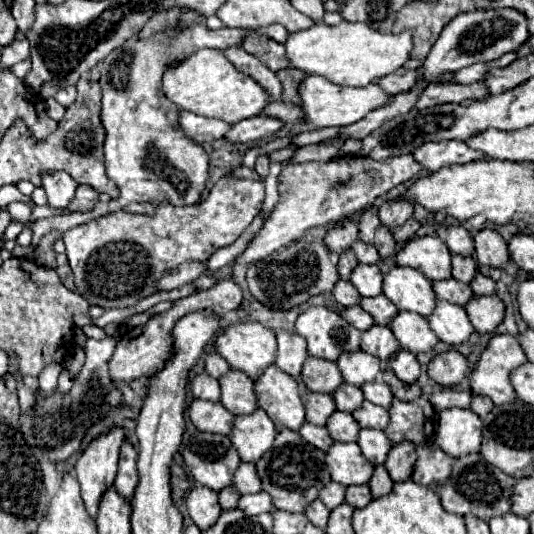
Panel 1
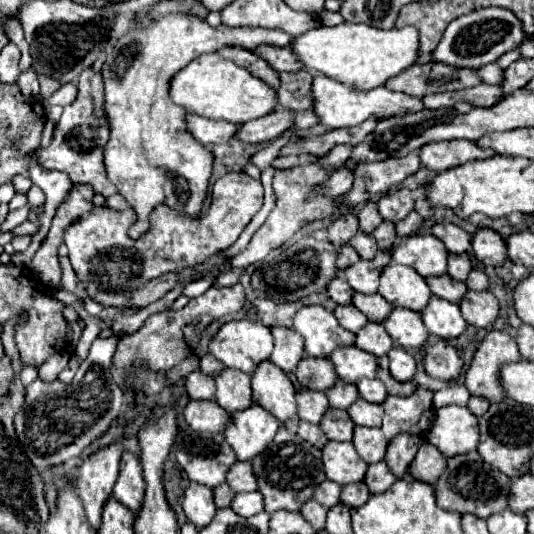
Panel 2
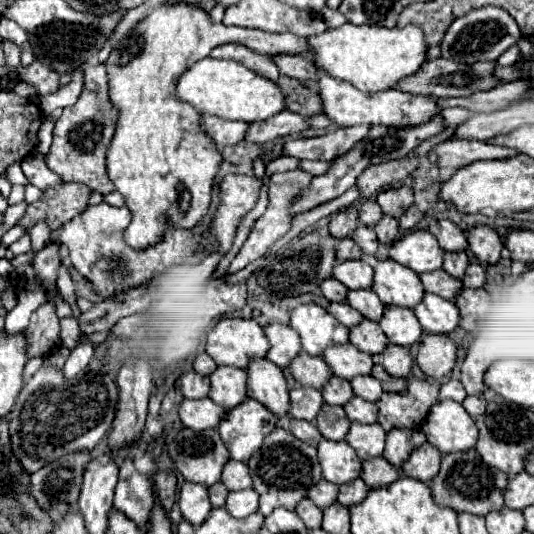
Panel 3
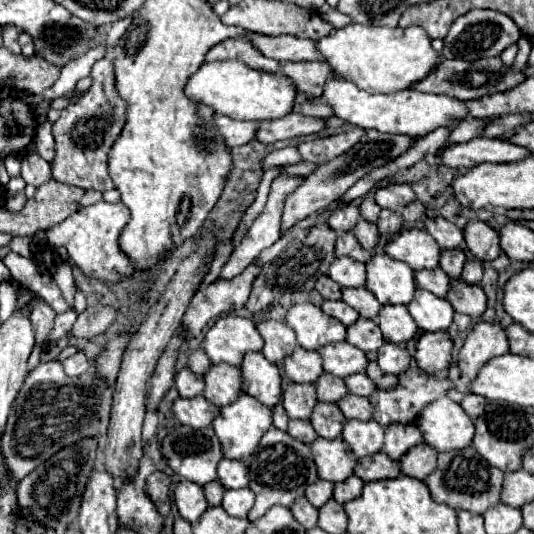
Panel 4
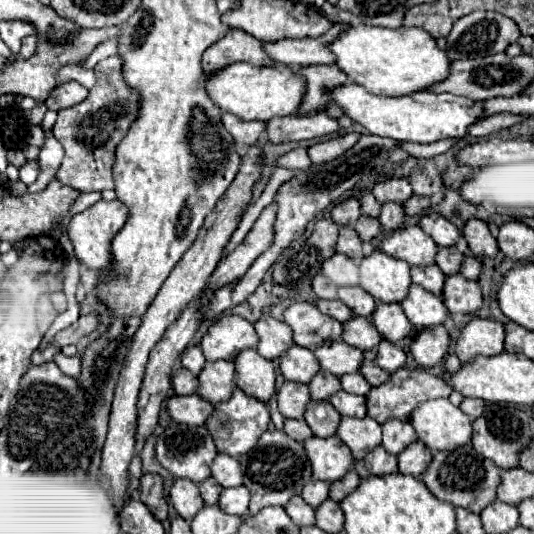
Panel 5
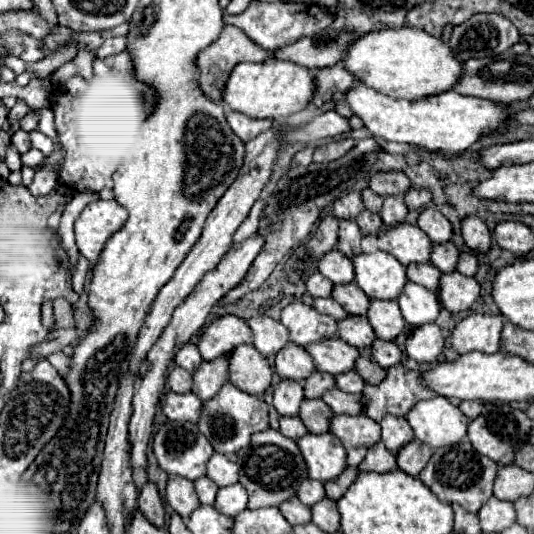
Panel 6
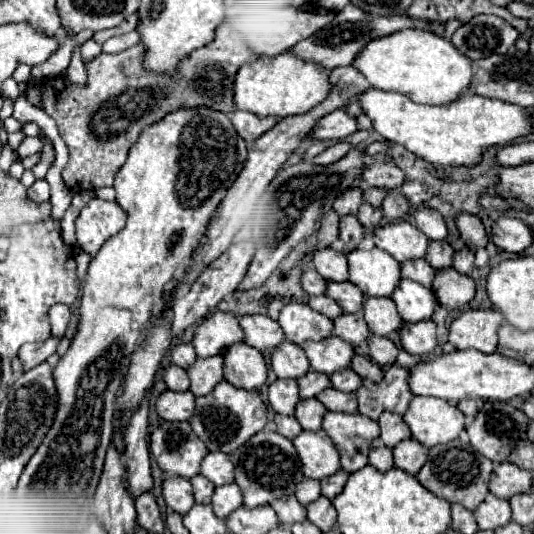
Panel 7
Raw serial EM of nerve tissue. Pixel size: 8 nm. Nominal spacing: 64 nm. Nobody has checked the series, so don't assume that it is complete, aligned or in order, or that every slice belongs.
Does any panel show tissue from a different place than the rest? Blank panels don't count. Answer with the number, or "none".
none

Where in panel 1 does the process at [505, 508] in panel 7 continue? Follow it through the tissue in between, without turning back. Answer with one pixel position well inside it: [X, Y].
[508, 532]

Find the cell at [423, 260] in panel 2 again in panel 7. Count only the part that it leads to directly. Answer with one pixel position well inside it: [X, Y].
[403, 240]

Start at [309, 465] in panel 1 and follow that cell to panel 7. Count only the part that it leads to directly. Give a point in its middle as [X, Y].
[267, 468]

